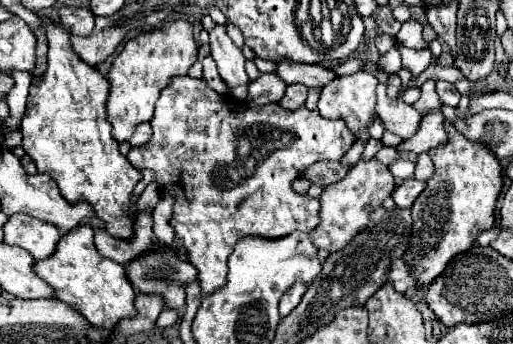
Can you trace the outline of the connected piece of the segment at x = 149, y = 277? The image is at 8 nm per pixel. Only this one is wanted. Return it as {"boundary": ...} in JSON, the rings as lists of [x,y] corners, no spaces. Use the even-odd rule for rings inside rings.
{"boundary":[[[159,242],[153,244],[153,250],[131,260],[125,266],[125,270],[127,270],[127,278],[129,278],[135,292],[139,292],[139,294],[161,294],[165,308],[171,308],[171,310],[179,310],[181,306],[185,306],[185,286],[195,282],[195,278],[199,274],[197,268],[193,268],[193,264],[189,260],[179,258],[177,246],[165,246]]]}

